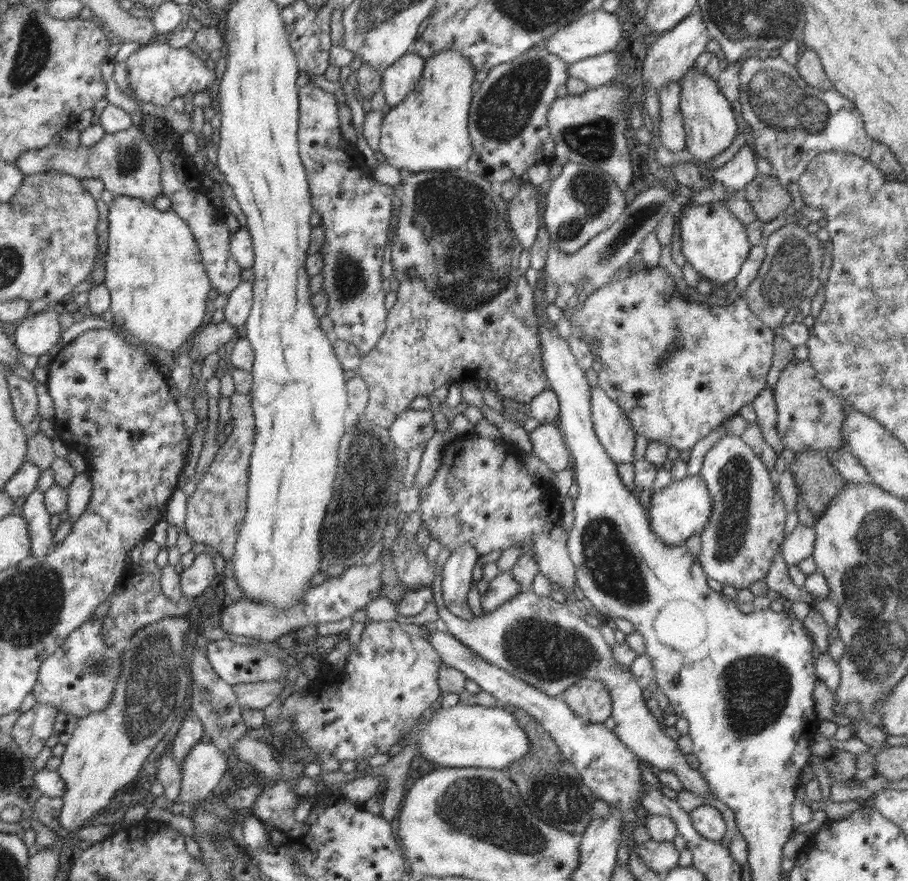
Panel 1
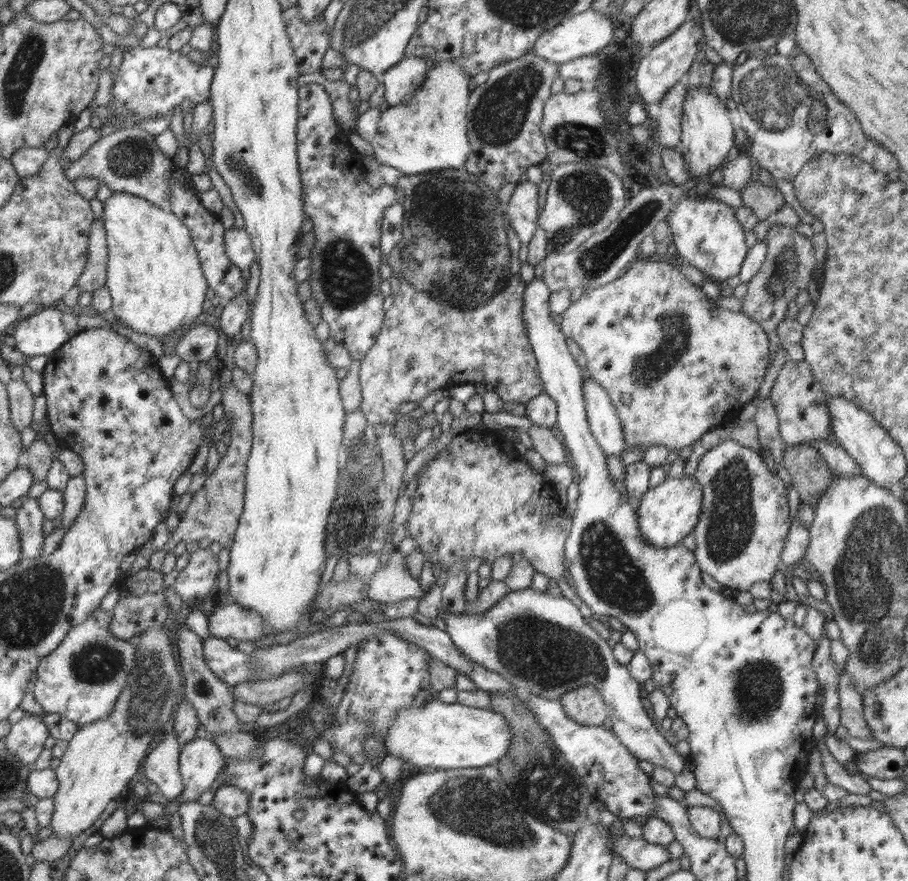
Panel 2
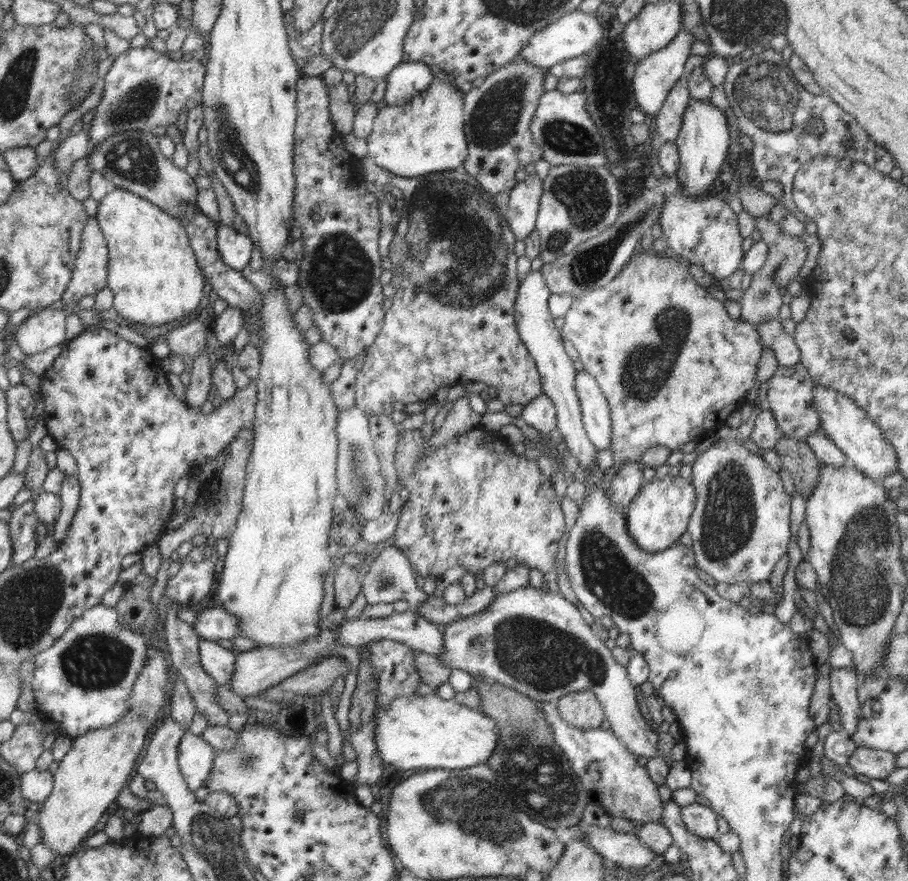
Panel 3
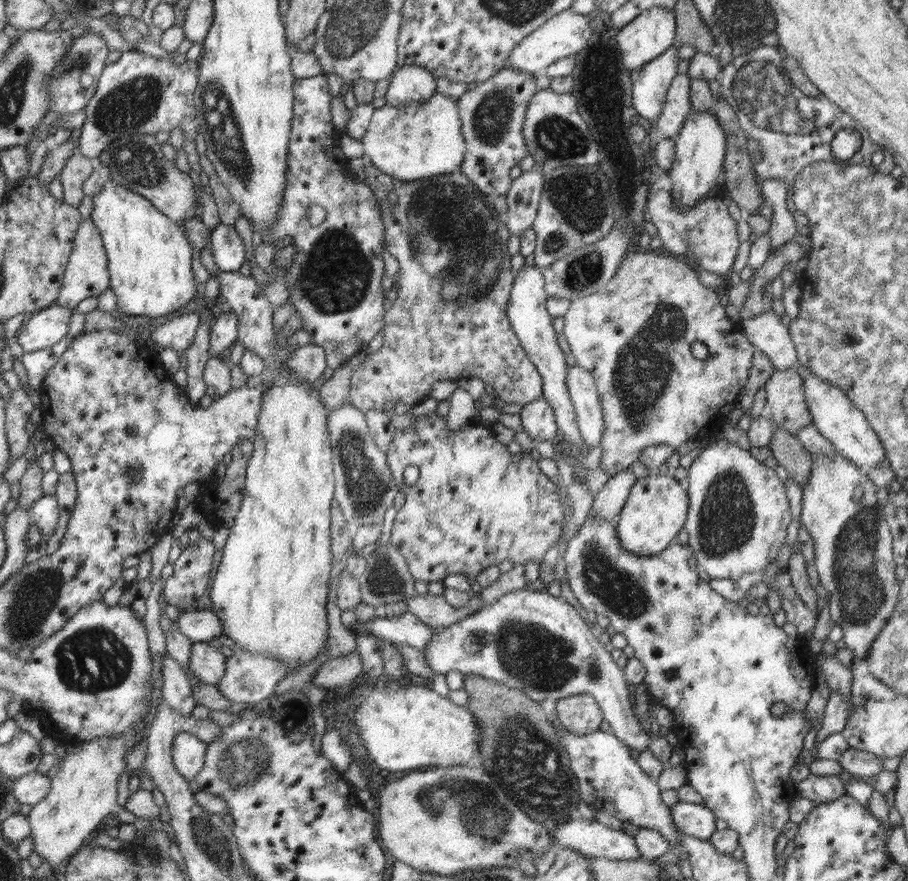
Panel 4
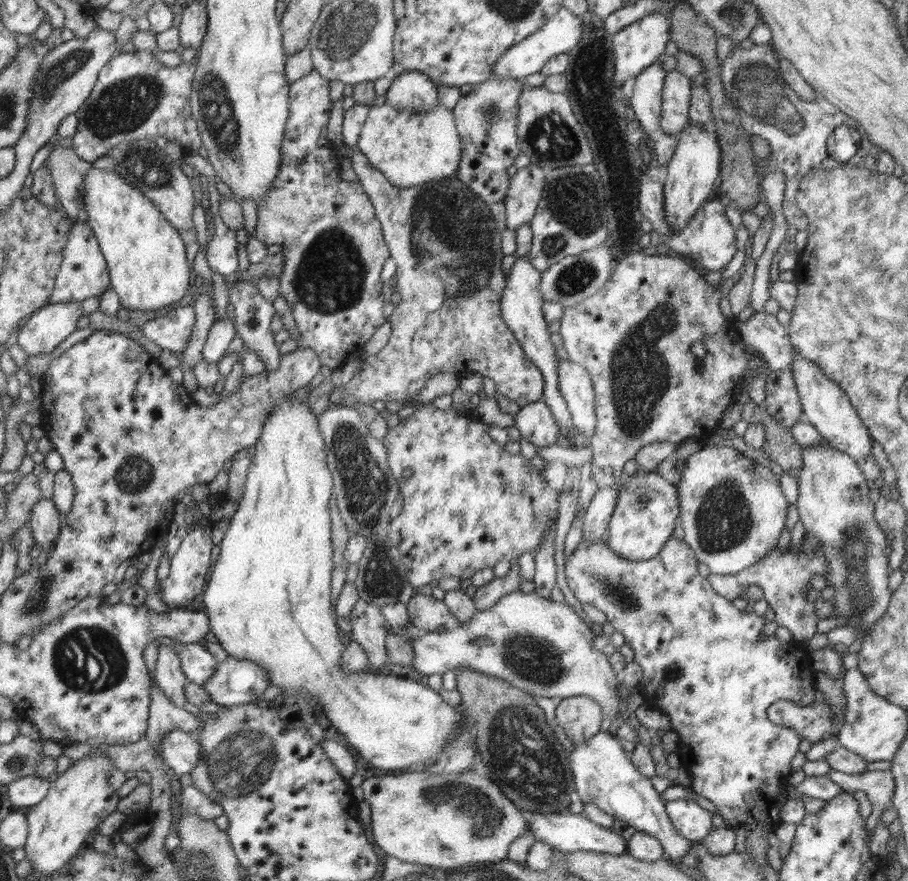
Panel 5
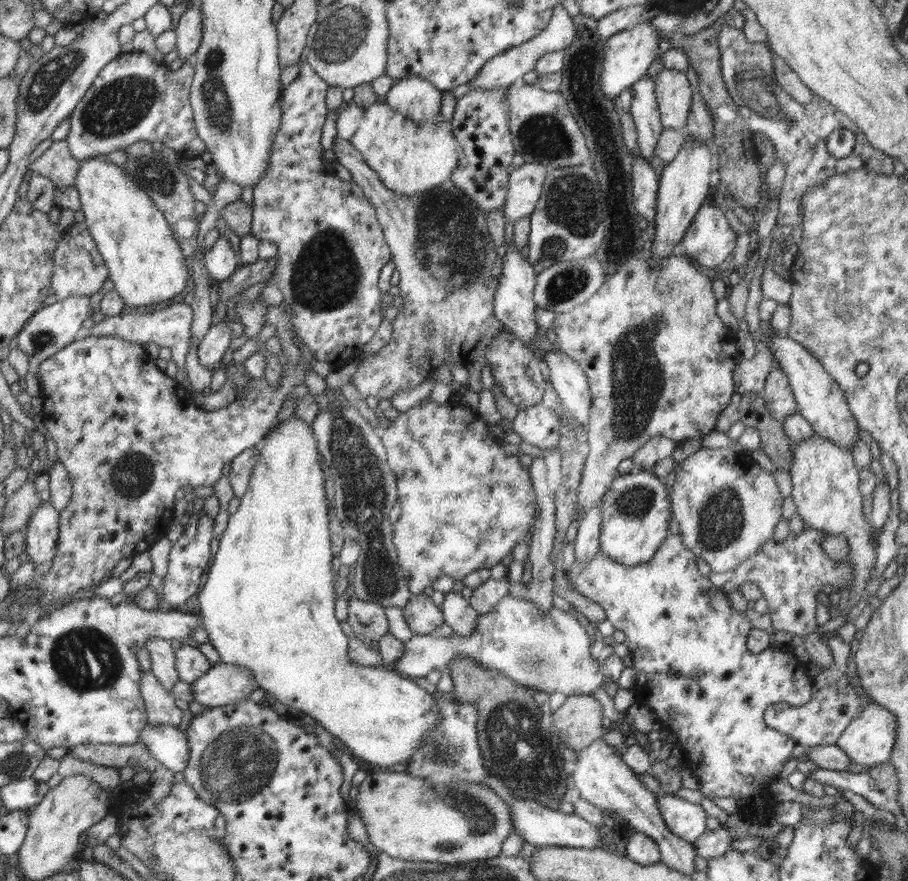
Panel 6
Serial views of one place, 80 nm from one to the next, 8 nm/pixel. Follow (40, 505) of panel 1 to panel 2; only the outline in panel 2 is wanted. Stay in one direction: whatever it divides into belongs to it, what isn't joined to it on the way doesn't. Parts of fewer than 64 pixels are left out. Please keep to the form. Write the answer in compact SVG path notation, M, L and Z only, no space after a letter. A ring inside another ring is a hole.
M23 498L23 503L15 516L23 558L36 558L43 554L42 545L45 537L42 533L42 524L45 519L37 498Z

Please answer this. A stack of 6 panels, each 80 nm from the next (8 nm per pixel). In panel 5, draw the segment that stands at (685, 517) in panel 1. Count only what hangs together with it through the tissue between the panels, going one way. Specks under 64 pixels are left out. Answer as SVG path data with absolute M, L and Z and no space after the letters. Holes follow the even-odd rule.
M641 472L622 478L615 511L607 526L607 545L630 561L650 560L664 550L680 514L678 489L669 477L657 472Z

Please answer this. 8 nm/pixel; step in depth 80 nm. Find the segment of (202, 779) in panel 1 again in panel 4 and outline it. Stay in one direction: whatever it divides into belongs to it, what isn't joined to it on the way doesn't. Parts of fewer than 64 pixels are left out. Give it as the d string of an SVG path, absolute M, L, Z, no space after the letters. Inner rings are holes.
M181 732L174 737L171 749L176 771L187 783L196 780L204 766L207 743L195 734Z

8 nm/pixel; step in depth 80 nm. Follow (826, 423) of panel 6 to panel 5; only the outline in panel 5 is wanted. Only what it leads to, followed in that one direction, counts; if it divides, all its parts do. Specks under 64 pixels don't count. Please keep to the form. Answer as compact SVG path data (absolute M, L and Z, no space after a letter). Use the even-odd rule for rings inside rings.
M798 352L794 354L794 362L790 370L796 380L795 385L799 392L804 420L816 428L827 445L849 454L856 461L872 455L874 439L840 386L826 378L818 366L802 358Z

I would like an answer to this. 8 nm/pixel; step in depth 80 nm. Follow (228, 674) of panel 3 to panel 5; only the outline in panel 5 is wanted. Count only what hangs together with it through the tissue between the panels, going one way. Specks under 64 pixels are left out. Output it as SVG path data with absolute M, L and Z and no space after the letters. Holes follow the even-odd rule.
M204 642L183 643L183 647L177 655L182 672L189 682L200 685L212 678L219 663L206 649Z

